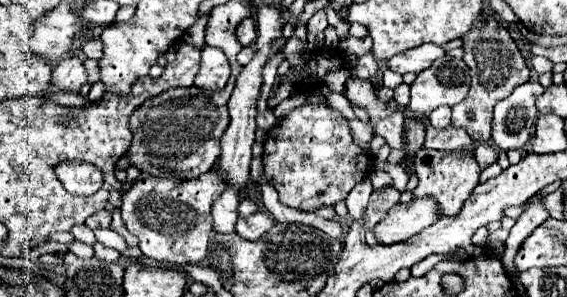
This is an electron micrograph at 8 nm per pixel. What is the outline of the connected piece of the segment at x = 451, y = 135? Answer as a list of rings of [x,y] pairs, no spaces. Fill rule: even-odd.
[[[425,121],[425,147],[427,149],[439,149],[439,151],[461,151],[469,149],[473,151],[473,141],[467,131],[459,127],[445,127],[445,131],[439,131],[431,127],[431,123]]]

